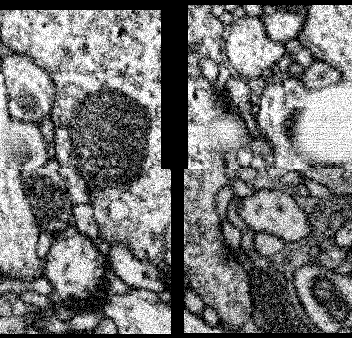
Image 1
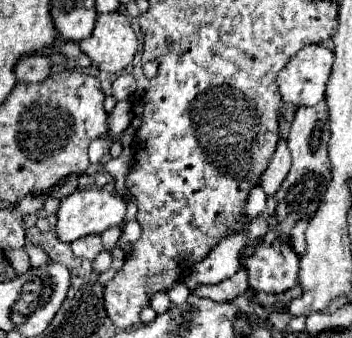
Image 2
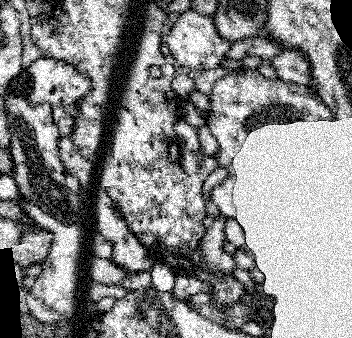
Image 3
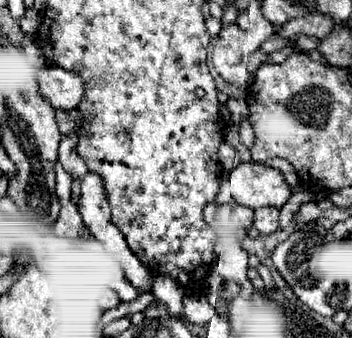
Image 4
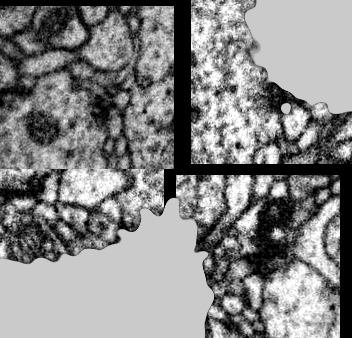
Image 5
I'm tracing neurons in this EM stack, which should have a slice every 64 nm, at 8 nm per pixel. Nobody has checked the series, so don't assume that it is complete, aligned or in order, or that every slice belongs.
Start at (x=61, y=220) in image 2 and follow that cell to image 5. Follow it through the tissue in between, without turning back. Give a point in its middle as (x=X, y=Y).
(x=84, y=185)

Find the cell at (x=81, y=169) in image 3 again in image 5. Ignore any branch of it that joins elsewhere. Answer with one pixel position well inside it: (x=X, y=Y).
(x=294, y=119)

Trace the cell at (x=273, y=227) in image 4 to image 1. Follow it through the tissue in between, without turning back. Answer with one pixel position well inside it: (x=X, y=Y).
(x=268, y=245)

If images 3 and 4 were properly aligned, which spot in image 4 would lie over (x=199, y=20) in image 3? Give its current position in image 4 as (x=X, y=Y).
(x=240, y=37)

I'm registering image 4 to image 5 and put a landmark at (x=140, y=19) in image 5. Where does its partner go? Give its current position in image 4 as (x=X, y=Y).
(x=205, y=30)

